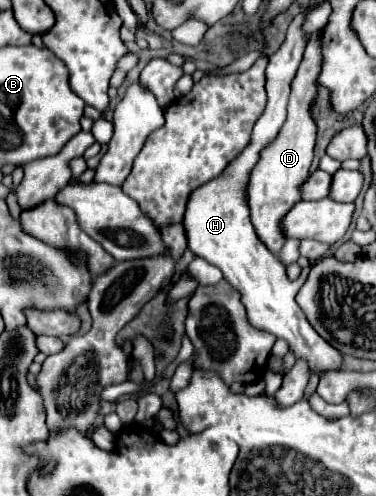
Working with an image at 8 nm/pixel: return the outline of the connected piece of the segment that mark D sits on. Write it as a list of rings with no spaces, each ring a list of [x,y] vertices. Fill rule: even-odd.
[[[312,34],[304,60],[296,72],[296,78],[292,80],[292,92],[288,102],[288,118],[276,136],[276,142],[264,150],[264,158],[256,164],[256,170],[250,176],[248,184],[248,204],[250,204],[250,218],[254,224],[254,230],[262,244],[278,256],[282,250],[286,236],[282,230],[282,218],[290,212],[290,208],[302,200],[300,186],[310,176],[310,164],[314,156],[314,140],[316,140],[316,124],[310,114],[310,106],[316,98],[316,74],[320,72],[320,34]]]

